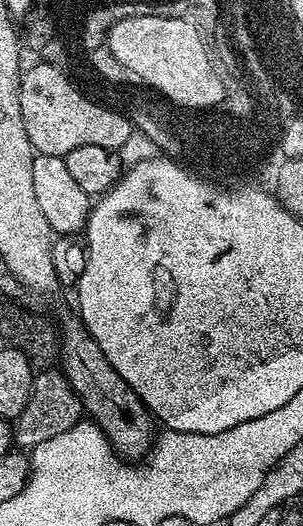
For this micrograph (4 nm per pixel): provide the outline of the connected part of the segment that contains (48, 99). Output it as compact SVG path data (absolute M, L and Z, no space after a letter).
M42 62L35 64L20 77L19 105L25 132L37 154L66 158L69 150L77 150L77 146L105 146L121 150L119 130L133 130L123 128L123 115L111 106L107 106L104 112L99 112L99 102L94 99L85 102L85 97L71 91L55 66Z

